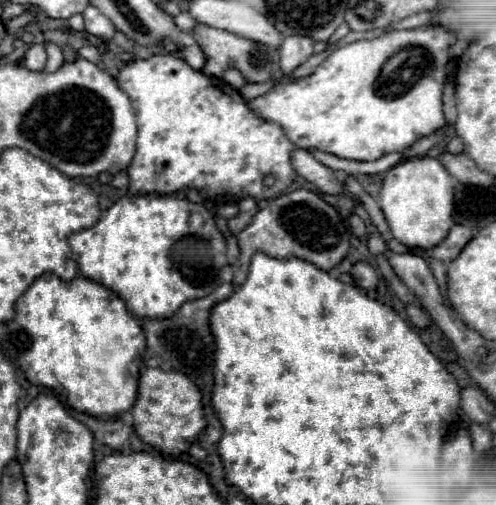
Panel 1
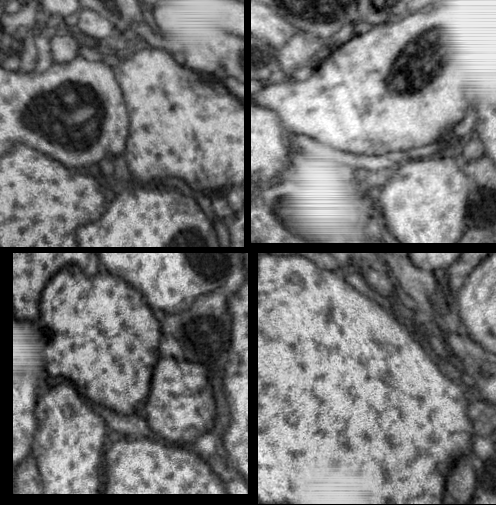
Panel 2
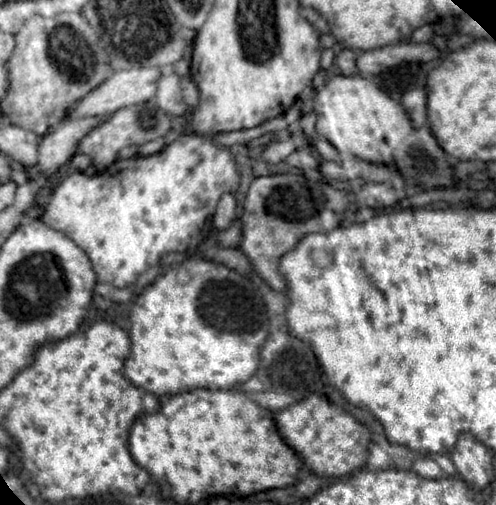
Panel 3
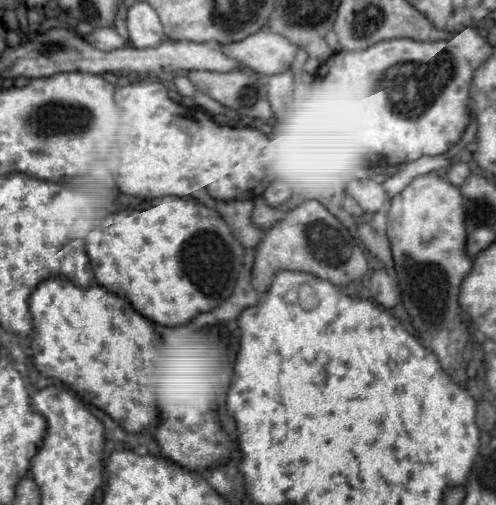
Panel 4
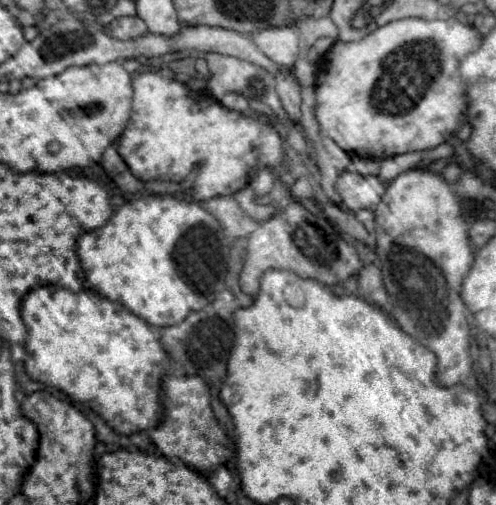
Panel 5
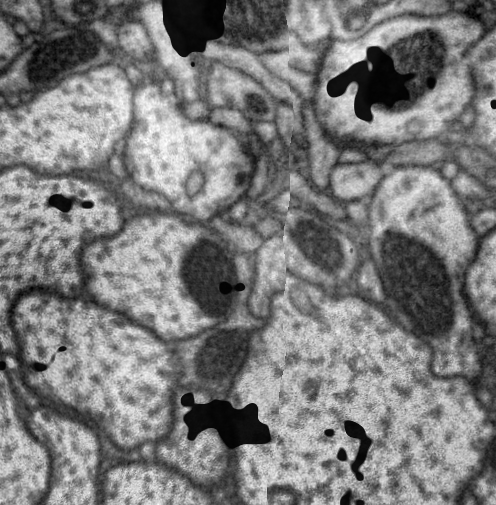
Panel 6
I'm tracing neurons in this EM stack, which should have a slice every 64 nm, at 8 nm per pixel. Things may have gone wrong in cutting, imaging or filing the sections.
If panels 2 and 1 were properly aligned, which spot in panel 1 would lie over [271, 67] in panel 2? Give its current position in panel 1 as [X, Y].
[270, 76]

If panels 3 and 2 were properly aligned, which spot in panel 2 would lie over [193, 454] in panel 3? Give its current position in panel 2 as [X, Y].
[85, 338]

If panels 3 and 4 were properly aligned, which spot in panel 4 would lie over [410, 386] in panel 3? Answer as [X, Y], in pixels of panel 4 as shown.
[285, 438]

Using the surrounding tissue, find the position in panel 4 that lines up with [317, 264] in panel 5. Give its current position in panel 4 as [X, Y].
[331, 270]

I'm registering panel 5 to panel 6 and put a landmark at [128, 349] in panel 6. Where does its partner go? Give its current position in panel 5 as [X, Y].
[126, 338]

